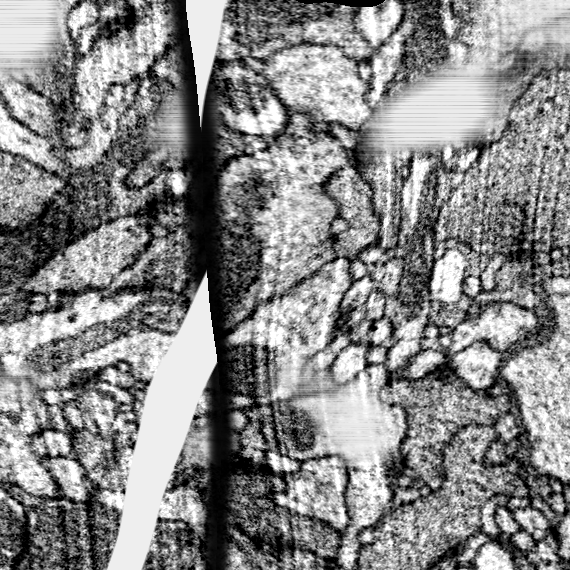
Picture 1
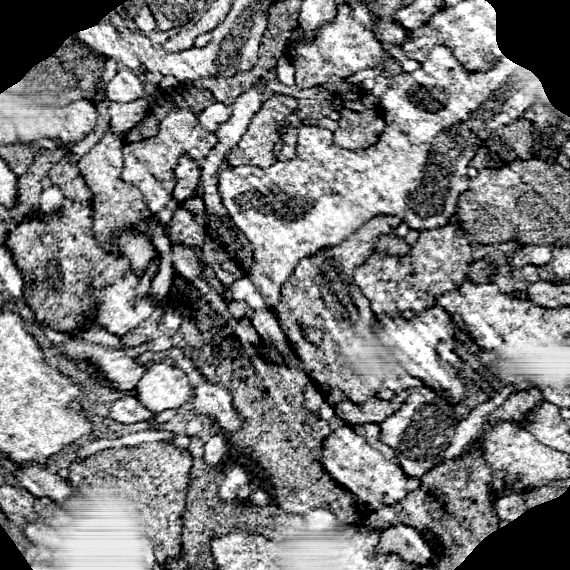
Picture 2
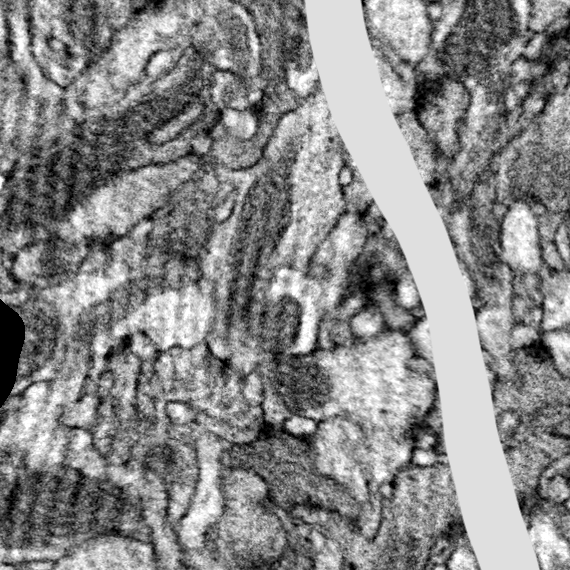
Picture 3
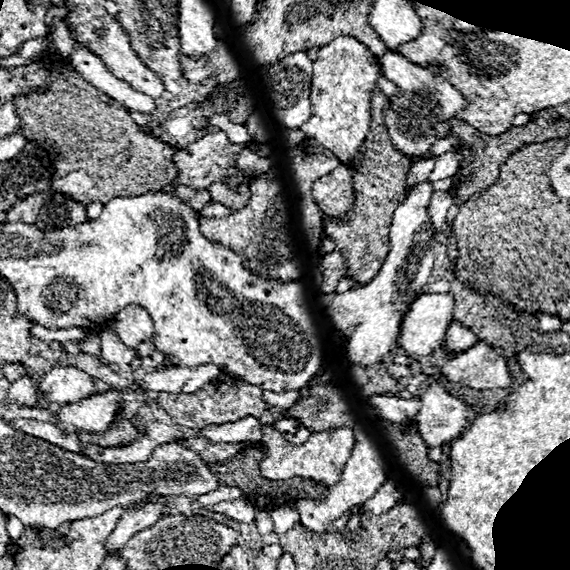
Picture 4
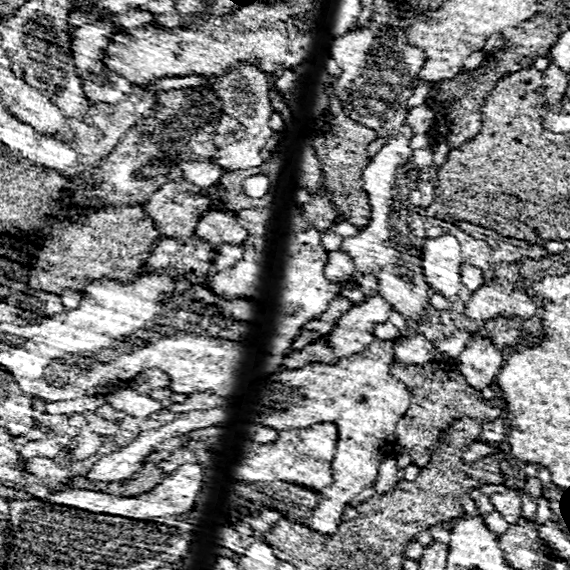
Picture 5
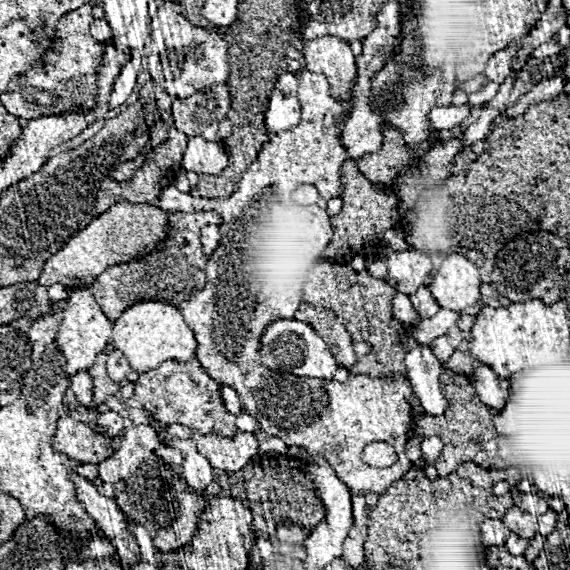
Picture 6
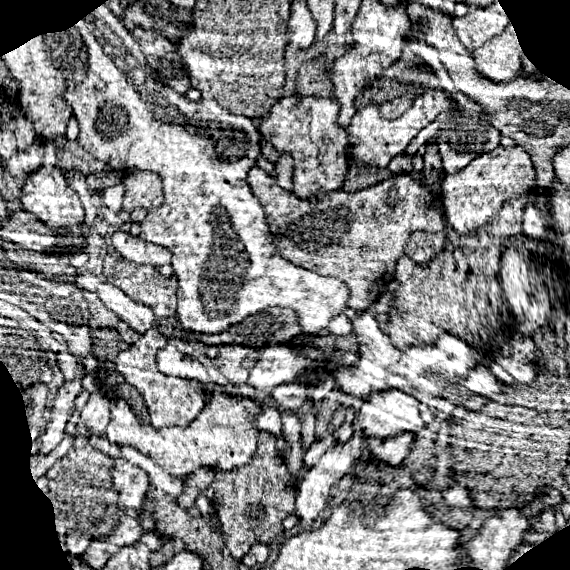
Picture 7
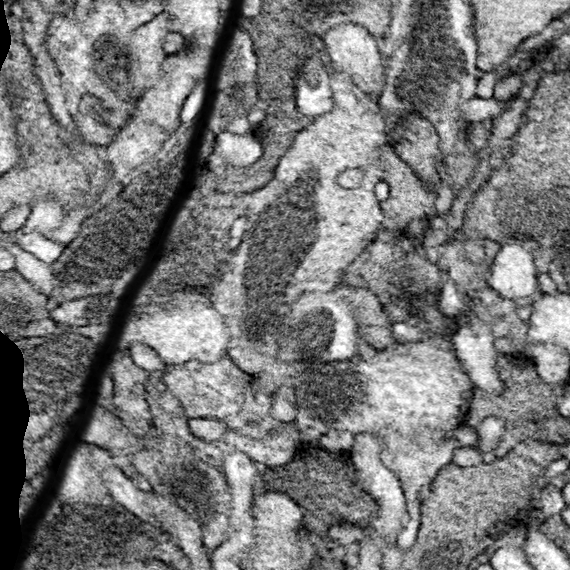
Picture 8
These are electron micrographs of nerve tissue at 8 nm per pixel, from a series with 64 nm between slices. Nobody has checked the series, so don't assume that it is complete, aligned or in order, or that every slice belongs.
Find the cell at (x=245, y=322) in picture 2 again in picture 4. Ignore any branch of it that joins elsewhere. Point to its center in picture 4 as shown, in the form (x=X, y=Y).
(x=373, y=310)

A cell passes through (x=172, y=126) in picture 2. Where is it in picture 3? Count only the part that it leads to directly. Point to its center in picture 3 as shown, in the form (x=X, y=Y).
(x=336, y=461)

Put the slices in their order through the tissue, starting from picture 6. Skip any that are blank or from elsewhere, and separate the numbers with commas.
6, 8, 3, 1, 5, 4, 7, 2

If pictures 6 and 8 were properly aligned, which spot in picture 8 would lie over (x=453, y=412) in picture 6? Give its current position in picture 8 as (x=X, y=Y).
(x=512, y=394)

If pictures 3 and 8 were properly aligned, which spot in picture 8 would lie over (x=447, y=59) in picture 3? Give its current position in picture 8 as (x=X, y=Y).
(x=405, y=94)

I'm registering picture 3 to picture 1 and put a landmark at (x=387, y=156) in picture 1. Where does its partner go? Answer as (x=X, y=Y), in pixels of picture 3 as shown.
(x=444, y=98)

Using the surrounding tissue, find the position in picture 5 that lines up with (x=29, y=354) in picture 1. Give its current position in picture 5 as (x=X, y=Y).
(x=46, y=364)

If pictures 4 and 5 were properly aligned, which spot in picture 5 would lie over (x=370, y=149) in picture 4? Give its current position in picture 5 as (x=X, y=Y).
(x=328, y=122)

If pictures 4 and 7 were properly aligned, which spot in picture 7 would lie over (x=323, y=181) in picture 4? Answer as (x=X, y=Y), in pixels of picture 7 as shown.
(x=424, y=234)

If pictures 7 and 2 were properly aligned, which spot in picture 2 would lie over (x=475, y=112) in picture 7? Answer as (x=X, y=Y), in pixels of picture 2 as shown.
(x=452, y=438)

